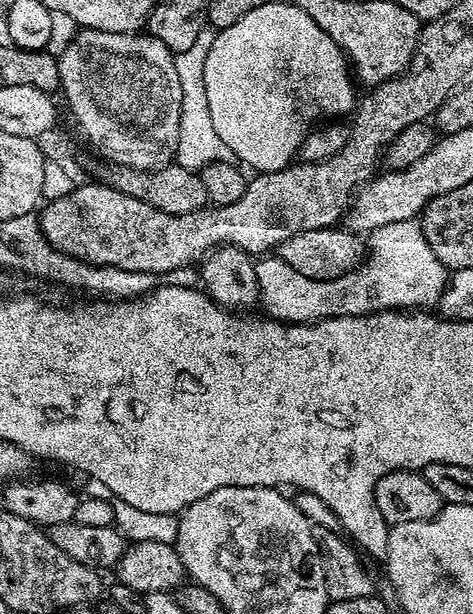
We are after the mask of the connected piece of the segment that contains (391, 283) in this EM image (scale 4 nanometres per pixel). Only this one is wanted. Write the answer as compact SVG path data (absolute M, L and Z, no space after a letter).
M416 219L393 221L371 231L370 237L375 241L367 244L366 258L350 273L337 279L304 281L302 277L302 287L298 287L298 291L308 297L292 297L282 289L282 260L279 257L261 258L256 263L257 289L259 302L268 310L265 312L281 323L317 323L319 319L343 315L431 308L431 303L433 306L444 292L450 271L434 257L434 249L430 249L430 241L426 241L419 222Z

